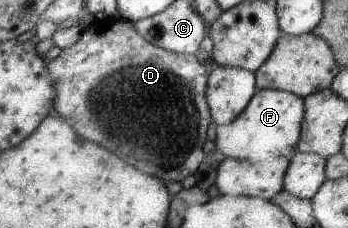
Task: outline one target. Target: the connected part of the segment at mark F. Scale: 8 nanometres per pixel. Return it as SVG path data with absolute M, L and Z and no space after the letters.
M281 89L258 90L249 107L233 123L214 127L211 135L226 158L263 161L271 156L283 156L292 160L297 153L305 116L305 98Z

